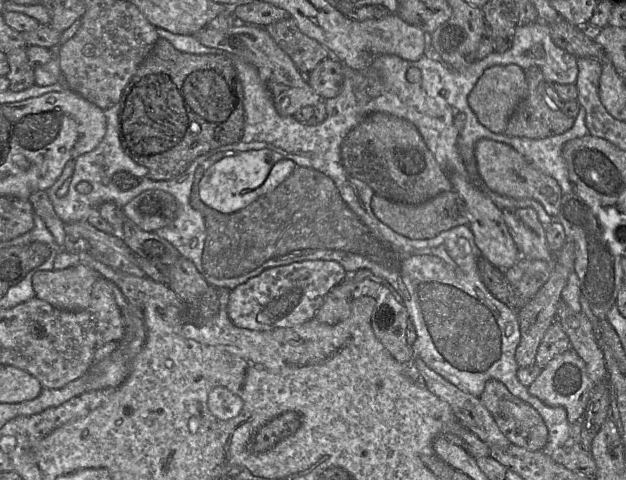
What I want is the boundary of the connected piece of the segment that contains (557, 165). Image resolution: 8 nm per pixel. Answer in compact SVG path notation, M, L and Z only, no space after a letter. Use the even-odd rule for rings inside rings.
M538 18L534 23L516 27L509 50L504 53L494 51L465 69L455 70L430 53L424 54L418 61L407 61L391 54L378 55L363 70L355 70L343 64L341 91L336 97L325 100L326 118L316 125L301 123L294 116L279 115L271 93L260 79L257 69L235 55L229 54L229 57L237 71L244 95L245 126L239 142L218 147L199 156L183 174L173 179L154 180L148 169L132 160L122 146L119 102L104 110L107 132L98 147L75 159L68 193L63 197L54 195L51 199L61 221L64 224L84 221L88 219L93 208L99 208L105 202L113 202L123 208L145 191L162 190L175 197L179 212L171 225L157 230L156 233L170 242L182 257L190 260L212 287L233 290L266 269L310 260L336 261L348 273L361 269L370 270L374 275L385 279L403 301L417 334L411 347L414 359L421 359L461 391L477 398L482 394L487 381L494 379L501 382L513 396L532 406L542 417L548 429L548 442L542 451L548 455L554 449L564 446L570 439L571 429L566 410L560 406L544 404L532 396L517 378L519 367L515 352L520 342L517 310L496 299L482 282L477 260L483 256L474 242L469 225L458 225L428 239L410 239L395 232L373 213L371 200L375 192L366 183L347 173L341 162L340 148L345 136L372 113L382 112L405 119L415 125L427 148L447 174L460 174L468 178L501 210L528 207L534 209L541 224L548 226L554 218L538 201L506 197L488 188L477 172L475 145L480 139L486 138L512 146L534 168L553 177L561 187L563 195L568 194L572 192L572 185L562 156L562 147L569 140L589 134L585 109L580 106L573 127L562 134L544 139L511 137L494 133L483 126L470 108L468 96L483 72L494 65L516 64L524 70L537 66L547 83L575 84L579 71L577 57L556 46L551 38L549 25ZM412 67L418 68L422 73L417 82L409 82L406 78L408 69ZM459 112L466 115L462 129L454 125L454 116ZM82 181L91 184L90 193L82 194L77 190L77 185Z

